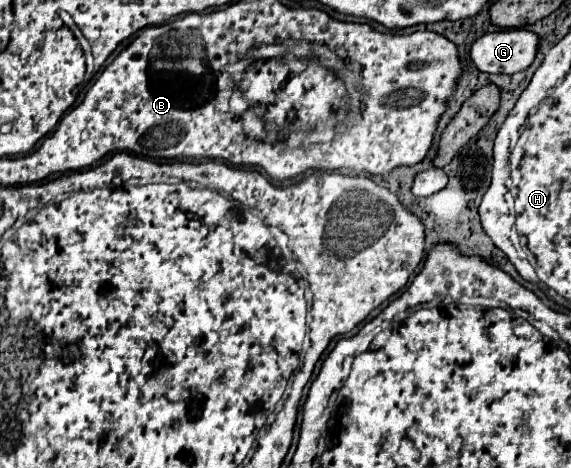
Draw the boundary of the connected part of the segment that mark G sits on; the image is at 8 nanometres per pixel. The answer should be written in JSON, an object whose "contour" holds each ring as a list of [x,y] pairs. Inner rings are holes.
{"contour":[[[526,28],[492,32],[472,44],[470,56],[482,72],[516,74],[534,62],[538,42],[538,36]]]}

